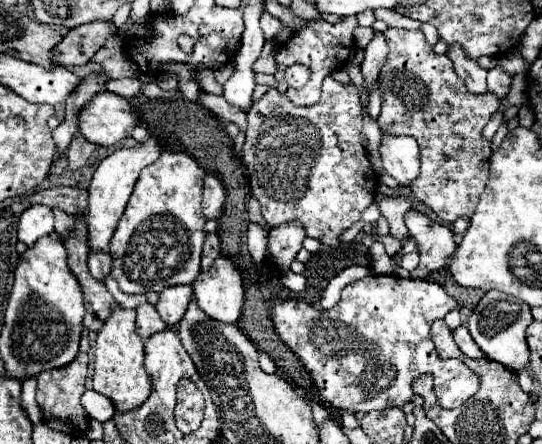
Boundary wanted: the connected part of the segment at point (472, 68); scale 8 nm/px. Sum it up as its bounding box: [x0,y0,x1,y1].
[446,44,486,94]

